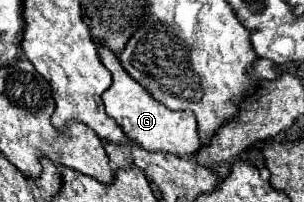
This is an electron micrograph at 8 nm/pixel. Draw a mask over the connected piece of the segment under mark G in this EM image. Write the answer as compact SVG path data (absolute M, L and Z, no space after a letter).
M99 46L99 56L101 56L101 62L105 64L105 68L113 74L113 84L103 94L105 112L123 128L123 132L129 140L137 142L141 148L145 148L149 152L159 150L159 152L165 152L165 154L177 156L177 158L193 158L203 148L195 114L171 112L169 108L163 108L163 104L159 104L157 100L151 100L151 96L147 96L147 92L143 92L143 88L139 88L139 84L135 84L135 80L131 80L127 76L123 66L119 64L119 58L111 50Z

